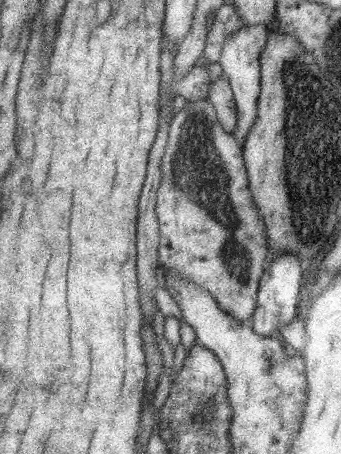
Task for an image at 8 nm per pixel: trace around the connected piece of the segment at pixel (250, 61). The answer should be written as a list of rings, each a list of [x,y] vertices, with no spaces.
[[[245,25],[242,29],[235,31],[234,35],[231,35],[223,48],[221,48],[221,58],[219,58],[219,65],[221,65],[223,73],[232,87],[234,93],[234,100],[237,108],[237,129],[233,131],[233,137],[237,140],[237,144],[243,147],[249,132],[257,120],[258,112],[258,99],[260,96],[260,71],[261,51],[265,49],[265,43],[267,43],[267,25]]]

